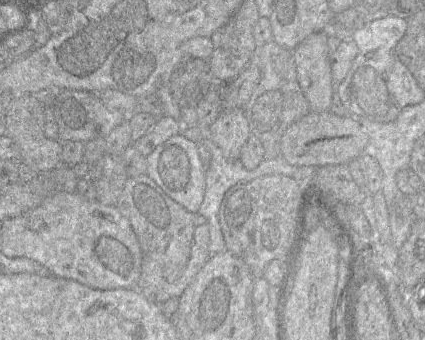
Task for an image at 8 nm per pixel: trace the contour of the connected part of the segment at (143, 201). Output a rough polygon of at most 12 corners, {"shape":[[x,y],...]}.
{"shape":[[147,174],[116,207],[141,247],[135,288],[179,298],[211,256],[209,225]]}

